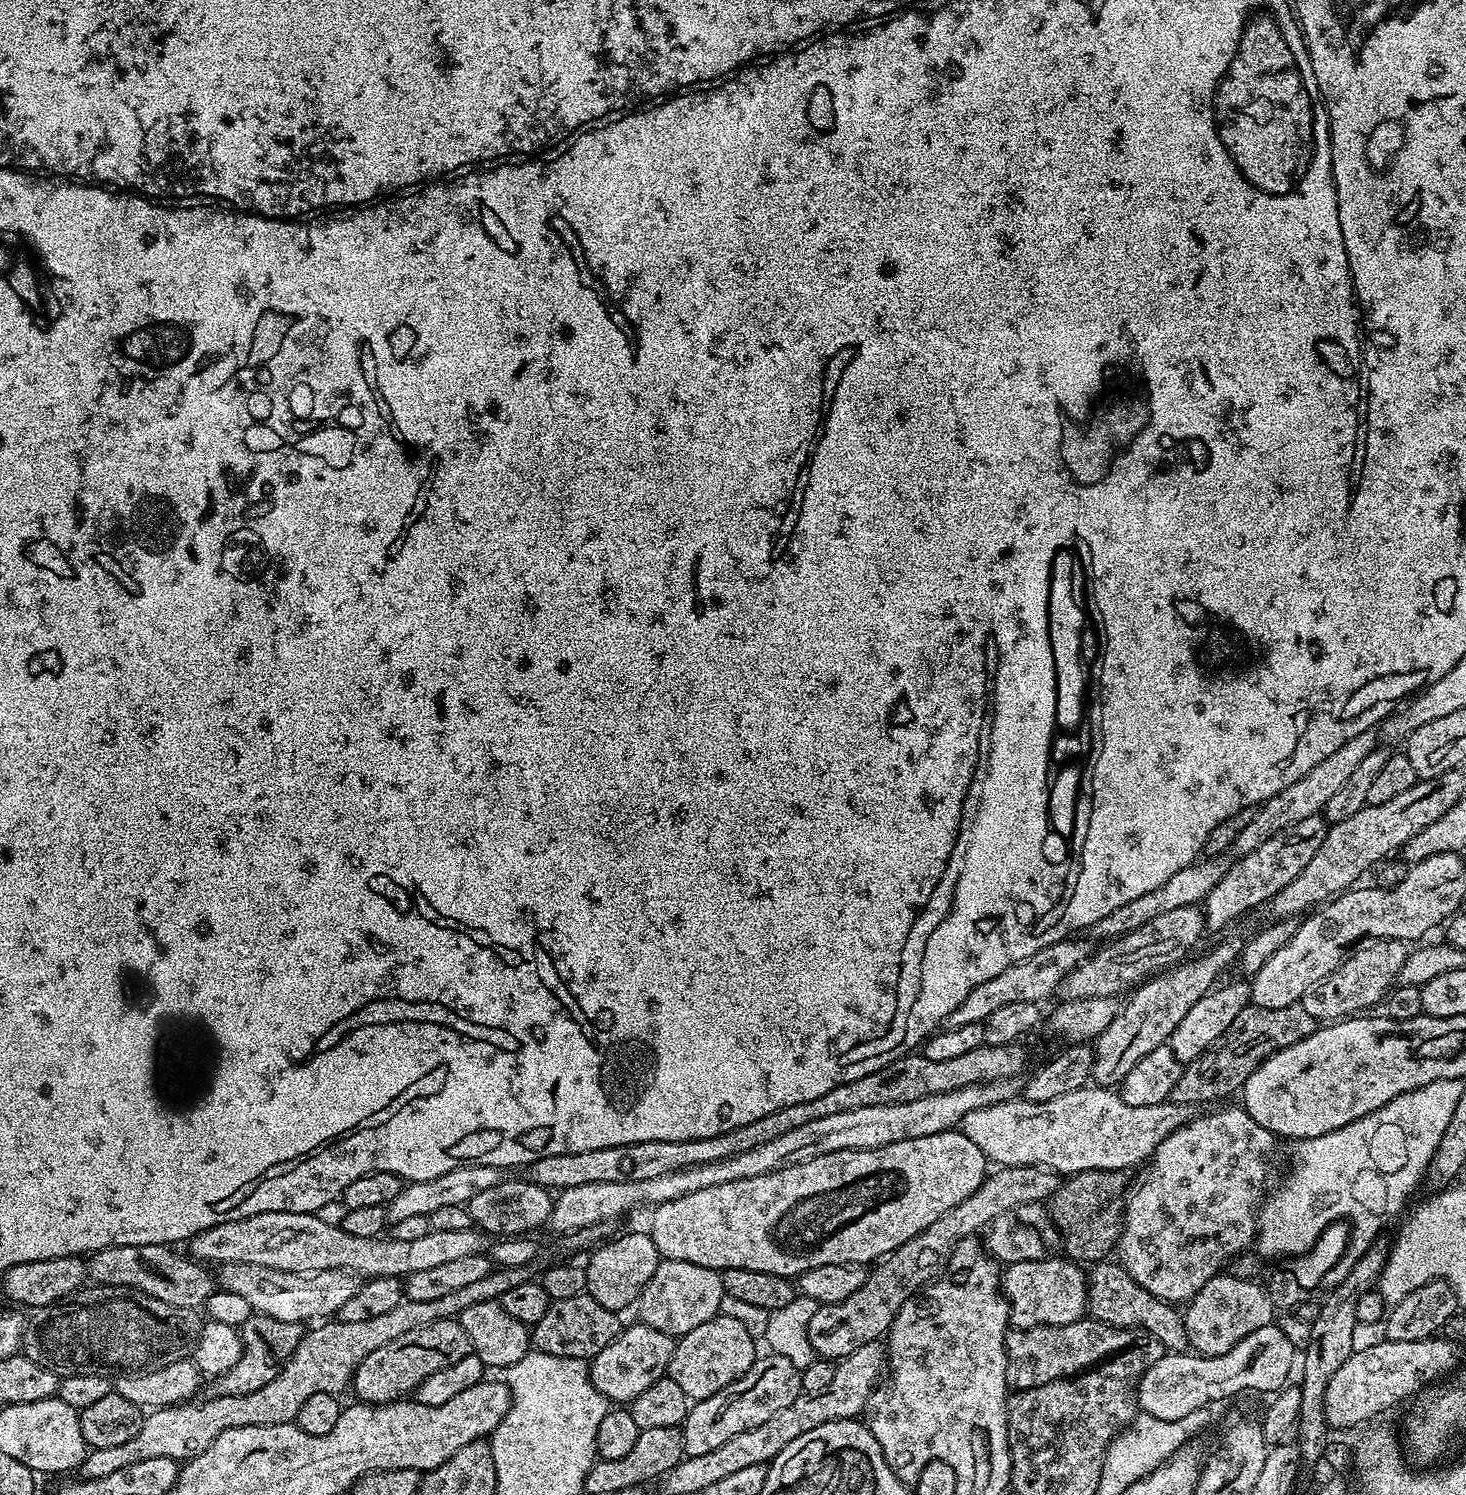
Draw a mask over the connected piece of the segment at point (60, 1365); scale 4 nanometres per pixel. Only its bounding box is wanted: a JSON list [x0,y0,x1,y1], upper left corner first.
[22,1288,202,1378]

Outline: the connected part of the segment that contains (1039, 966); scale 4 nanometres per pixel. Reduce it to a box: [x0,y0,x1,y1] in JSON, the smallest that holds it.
[947,938,1090,1027]

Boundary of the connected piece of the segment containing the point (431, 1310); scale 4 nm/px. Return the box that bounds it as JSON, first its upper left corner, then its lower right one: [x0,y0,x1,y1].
[83,1267,525,1478]

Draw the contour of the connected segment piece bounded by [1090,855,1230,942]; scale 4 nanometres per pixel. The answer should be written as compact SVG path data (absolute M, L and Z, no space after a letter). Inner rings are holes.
M1227 855L1209 856L1207 858L1197 859L1196 863L1178 870L1178 874L1173 874L1167 882L1162 882L1162 886L1157 886L1142 898L1134 898L1134 902L1126 902L1126 906L1118 906L1111 914L1106 914L1097 924L1092 925L1090 932L1100 939L1100 942L1108 942L1118 936L1125 936L1127 932L1138 930L1150 918L1158 918L1158 914L1167 914L1170 910L1178 910L1178 906L1199 905L1214 890L1218 878L1226 874L1230 863Z

